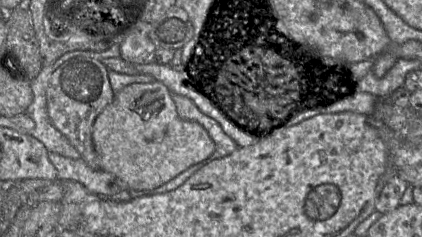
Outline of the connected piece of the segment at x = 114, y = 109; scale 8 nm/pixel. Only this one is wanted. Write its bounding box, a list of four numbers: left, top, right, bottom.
[92,80,215,191]

